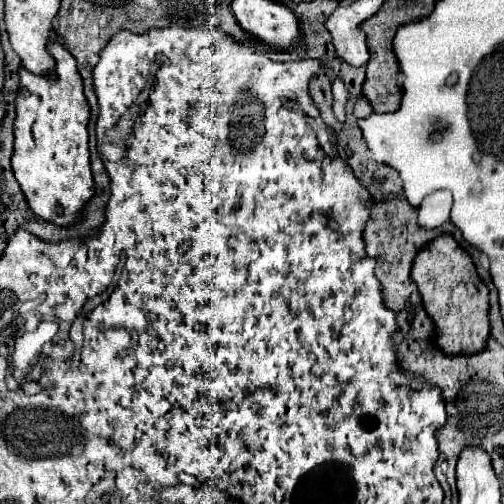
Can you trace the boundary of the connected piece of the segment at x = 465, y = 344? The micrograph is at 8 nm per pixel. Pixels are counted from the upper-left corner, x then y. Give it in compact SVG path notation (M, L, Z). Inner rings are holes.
M450 233L432 239L412 263L412 279L422 295L422 303L436 327L436 345L444 353L478 353L490 335L488 289L476 273L470 255L458 247Z

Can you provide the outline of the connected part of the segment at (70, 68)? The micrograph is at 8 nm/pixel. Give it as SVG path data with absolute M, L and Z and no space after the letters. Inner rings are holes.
M50 41L48 53L56 61L54 77L32 75L28 71L20 73L22 85L30 95L26 99L22 95L16 97L12 171L38 217L54 225L70 225L94 195L86 129L90 107L82 93L82 79L72 53L60 41Z

